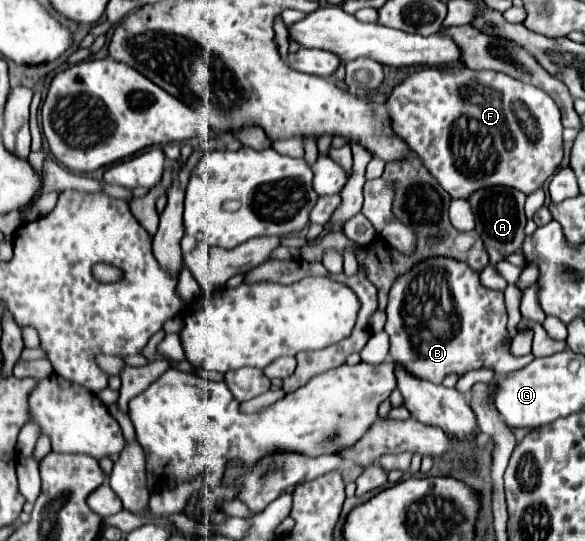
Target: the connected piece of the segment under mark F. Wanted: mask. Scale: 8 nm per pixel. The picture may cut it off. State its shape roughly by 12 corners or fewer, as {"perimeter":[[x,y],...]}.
{"perimeter":[[421,68],[385,100],[451,198],[525,194],[561,112],[493,70]]}

